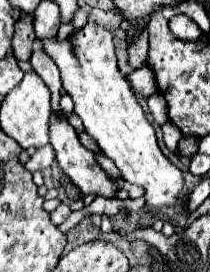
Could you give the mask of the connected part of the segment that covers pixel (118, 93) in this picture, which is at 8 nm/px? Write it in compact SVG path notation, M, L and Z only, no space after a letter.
M86 24L76 36L62 42L42 42L44 52L56 62L62 76L62 86L74 100L74 112L82 118L86 132L98 142L100 150L116 164L122 178L146 190L144 200L152 210L176 206L184 188L182 170L176 168L160 150L156 132L146 120L134 92L116 66L112 32L98 24Z

